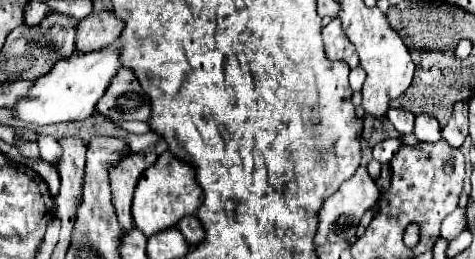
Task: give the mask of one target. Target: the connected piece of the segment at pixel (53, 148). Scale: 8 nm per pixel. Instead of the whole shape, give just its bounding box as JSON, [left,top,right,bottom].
[38,137,60,165]

